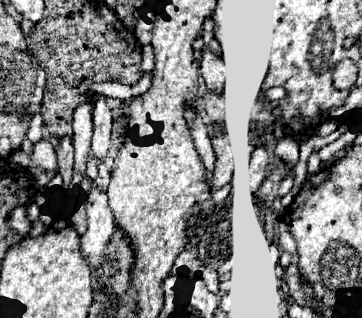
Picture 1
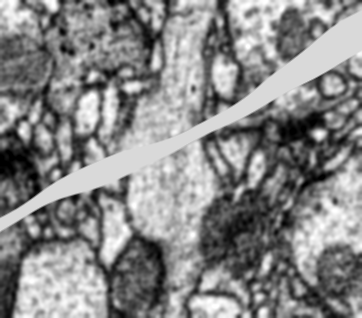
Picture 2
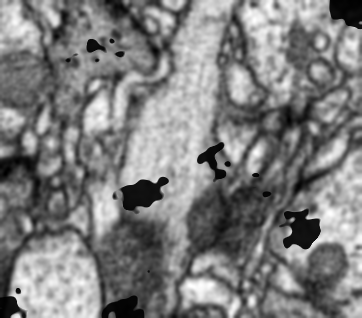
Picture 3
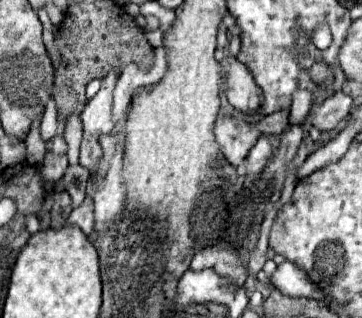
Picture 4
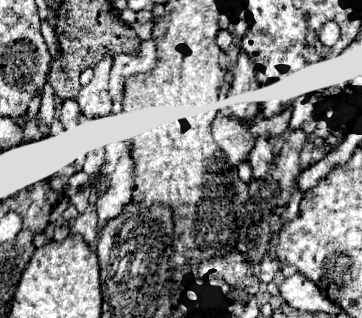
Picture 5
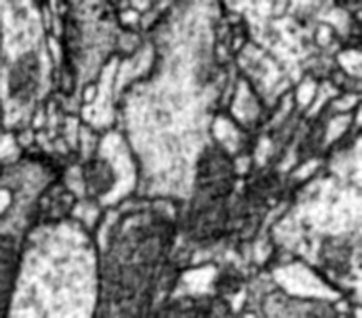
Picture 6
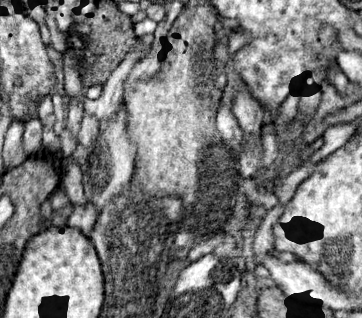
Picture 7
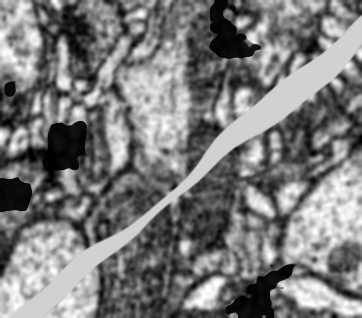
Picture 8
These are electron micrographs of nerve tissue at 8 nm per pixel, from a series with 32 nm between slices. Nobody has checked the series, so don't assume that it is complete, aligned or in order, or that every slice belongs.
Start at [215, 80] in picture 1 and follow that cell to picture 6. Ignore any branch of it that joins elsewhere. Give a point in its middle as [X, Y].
[244, 108]

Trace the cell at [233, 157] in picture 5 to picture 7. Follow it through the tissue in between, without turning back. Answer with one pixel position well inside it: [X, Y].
[226, 123]

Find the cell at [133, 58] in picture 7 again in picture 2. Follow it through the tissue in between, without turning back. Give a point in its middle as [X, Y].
[88, 108]

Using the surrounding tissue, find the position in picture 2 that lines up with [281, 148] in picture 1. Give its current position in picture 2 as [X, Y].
[277, 152]

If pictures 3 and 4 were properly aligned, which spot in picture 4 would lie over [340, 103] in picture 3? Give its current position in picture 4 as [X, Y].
[342, 108]

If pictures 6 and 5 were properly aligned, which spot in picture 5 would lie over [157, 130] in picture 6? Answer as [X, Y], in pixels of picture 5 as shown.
[162, 131]

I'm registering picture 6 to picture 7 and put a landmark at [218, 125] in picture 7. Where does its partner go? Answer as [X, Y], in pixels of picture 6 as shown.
[215, 128]

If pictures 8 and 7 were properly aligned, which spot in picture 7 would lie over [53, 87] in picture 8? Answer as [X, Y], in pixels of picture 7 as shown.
[63, 93]

